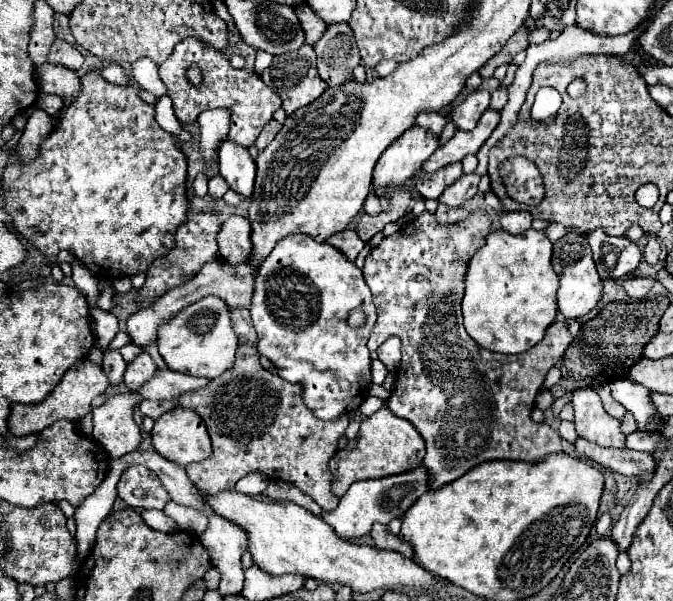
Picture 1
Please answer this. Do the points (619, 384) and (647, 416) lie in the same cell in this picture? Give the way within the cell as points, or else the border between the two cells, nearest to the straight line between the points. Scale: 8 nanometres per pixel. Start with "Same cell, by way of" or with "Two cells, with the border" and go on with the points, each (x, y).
Same cell, by way of (631, 399)

